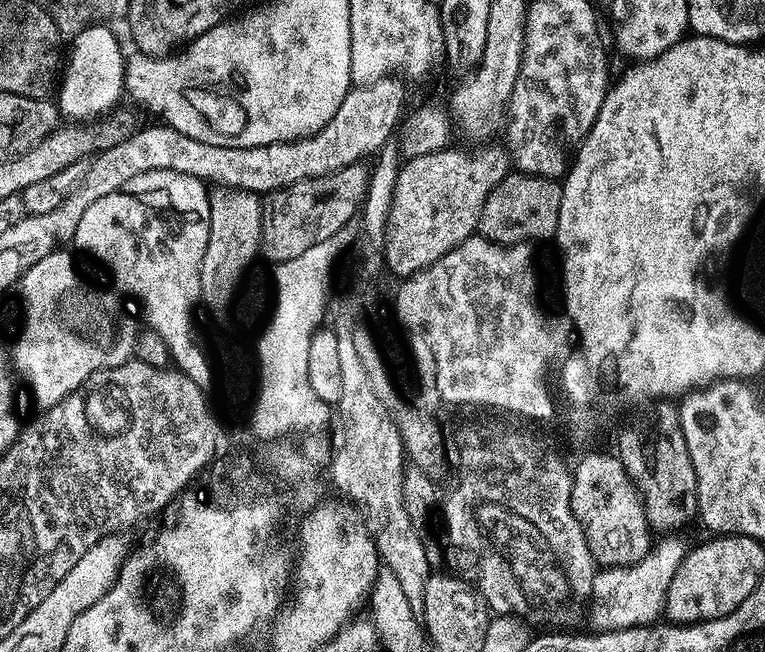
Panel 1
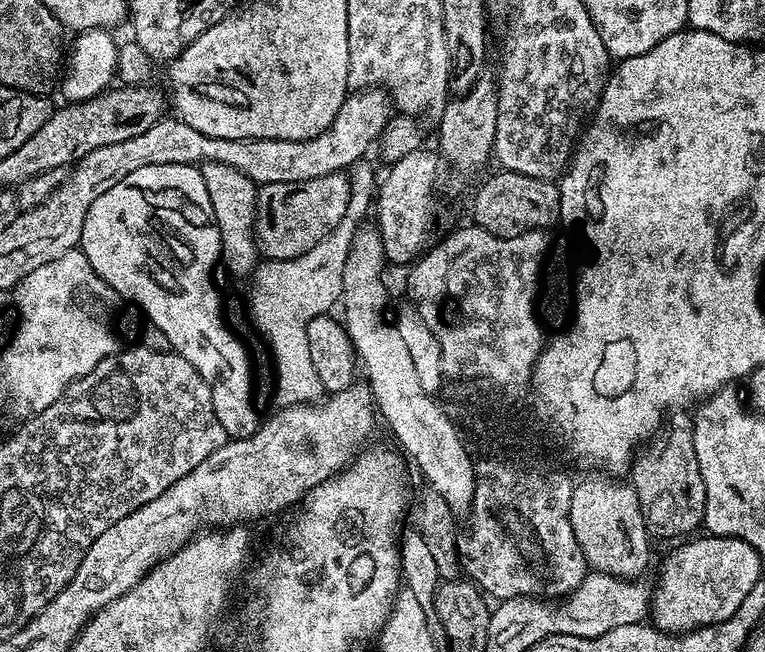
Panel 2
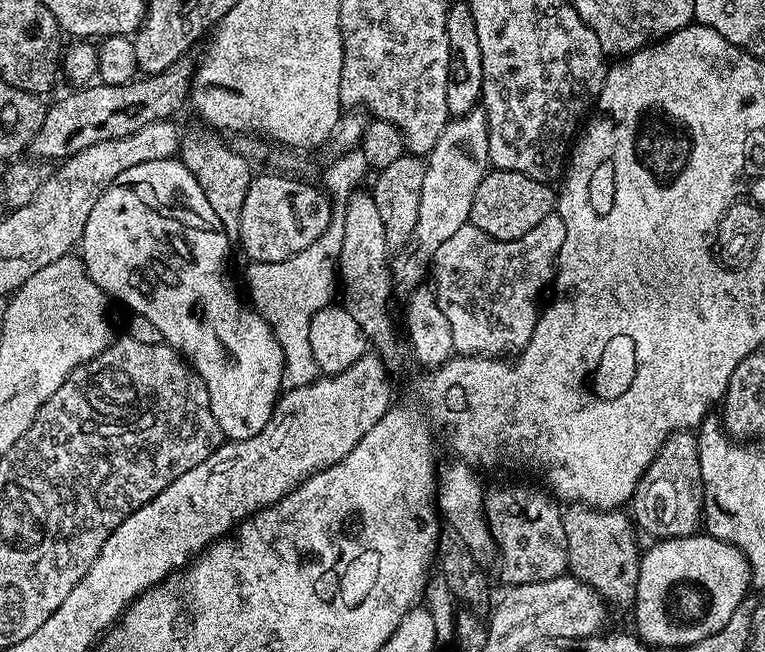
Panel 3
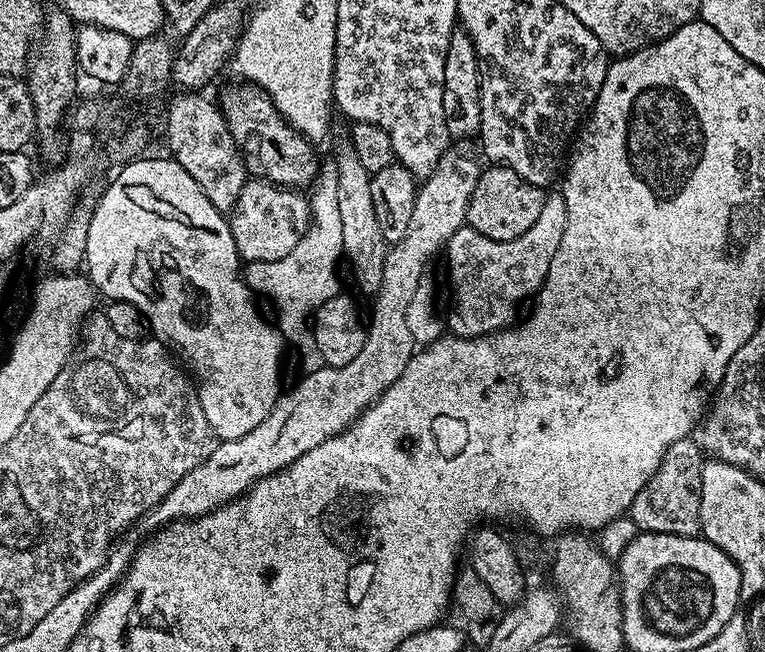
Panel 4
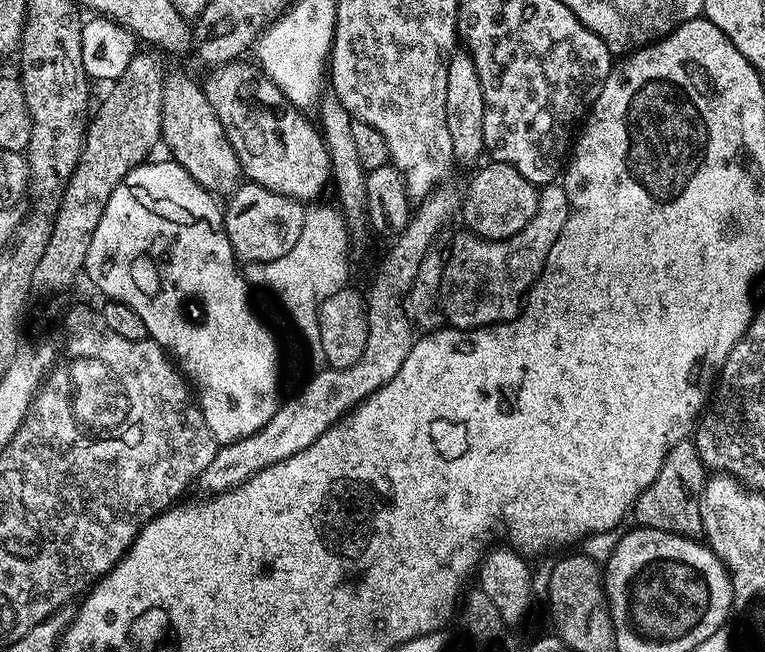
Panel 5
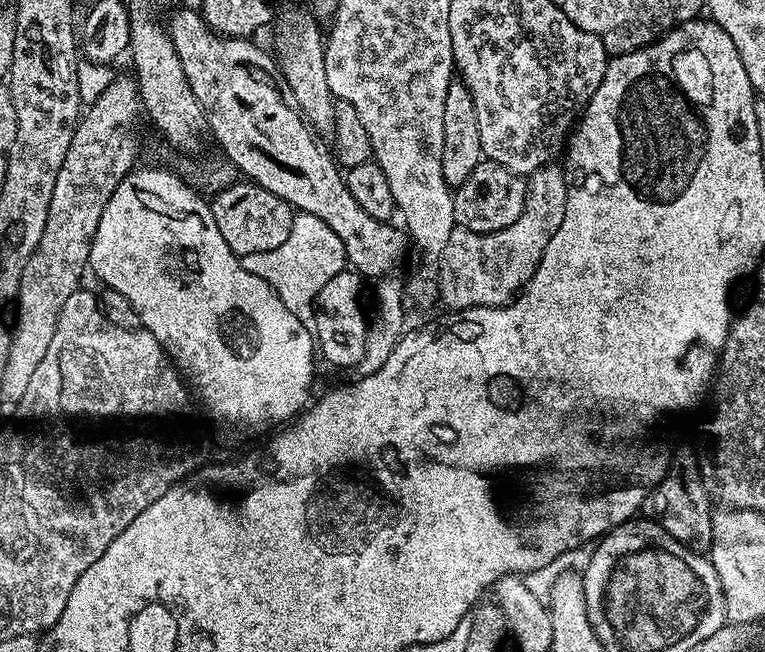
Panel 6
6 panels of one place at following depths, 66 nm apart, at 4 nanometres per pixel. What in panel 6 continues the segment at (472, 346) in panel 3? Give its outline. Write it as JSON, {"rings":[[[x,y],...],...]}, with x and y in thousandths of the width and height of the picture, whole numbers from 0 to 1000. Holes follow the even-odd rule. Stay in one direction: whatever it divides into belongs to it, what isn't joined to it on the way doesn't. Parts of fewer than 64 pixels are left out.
{"rings":[[[725,250],[705,258],[688,276],[690,302],[682,334],[661,353],[592,359],[575,402],[575,456],[591,472],[656,472],[669,465],[693,433],[698,414],[719,377],[719,365],[735,347],[742,308],[742,276]]]}

